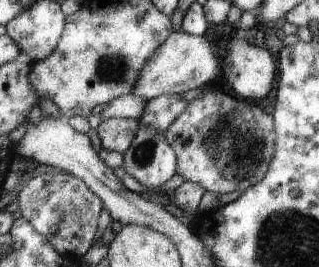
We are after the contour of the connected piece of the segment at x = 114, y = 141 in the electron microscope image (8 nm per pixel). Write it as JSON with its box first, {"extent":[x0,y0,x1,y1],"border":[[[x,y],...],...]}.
{"extent":[98,118,140,154],"border":[[[132,118],[102,120],[98,127],[101,146],[109,151],[126,154],[140,129],[139,121]]]}

